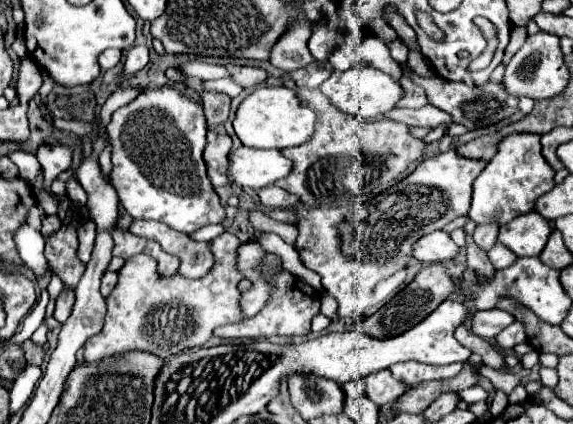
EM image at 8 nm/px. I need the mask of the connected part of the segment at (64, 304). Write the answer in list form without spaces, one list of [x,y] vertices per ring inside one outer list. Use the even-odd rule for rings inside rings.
[[[63,285],[63,291],[61,291],[59,297],[57,297],[57,305],[55,305],[53,317],[63,323],[63,321],[69,317],[73,303],[75,303],[75,293],[73,293],[73,289],[69,289],[69,285]]]

